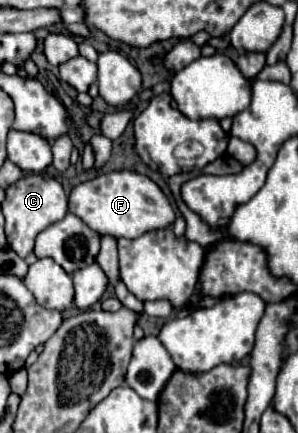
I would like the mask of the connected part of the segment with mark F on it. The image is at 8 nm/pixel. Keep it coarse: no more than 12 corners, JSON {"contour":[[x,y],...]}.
{"contour":[[129,170],[77,184],[69,212],[101,236],[167,228],[159,186]]}

